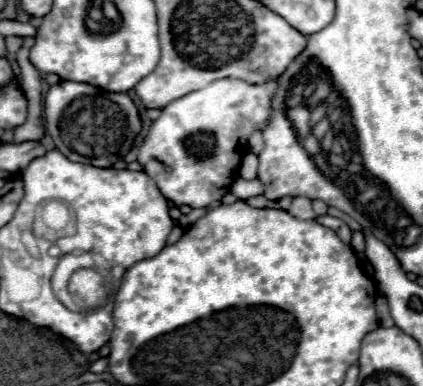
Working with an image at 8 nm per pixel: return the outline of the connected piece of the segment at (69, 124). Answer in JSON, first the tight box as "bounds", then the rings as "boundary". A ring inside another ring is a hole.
{"bounds":[44,81,140,167],"boundary":[[[60,81],[48,89],[44,115],[46,129],[56,149],[70,161],[94,167],[112,167],[114,161],[122,159],[130,151],[140,131],[138,109],[126,93],[108,93],[76,81]]]}

